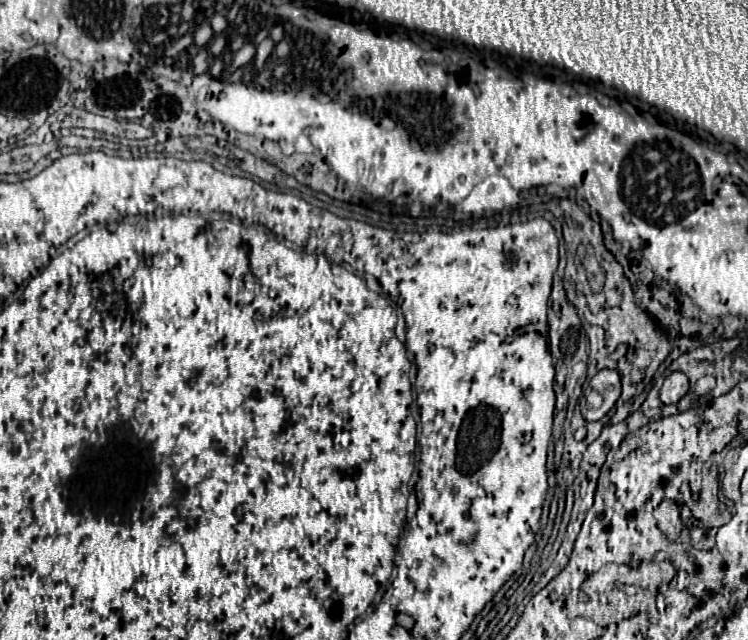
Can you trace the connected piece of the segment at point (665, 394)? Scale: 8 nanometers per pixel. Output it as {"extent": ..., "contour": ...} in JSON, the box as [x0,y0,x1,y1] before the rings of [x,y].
{"extent":[661,371,689,405],"contour":[[[679,371],[677,373],[671,373],[665,379],[663,387],[661,387],[661,401],[665,405],[673,405],[681,397],[685,397],[687,391],[689,391],[689,379],[687,379],[687,375],[685,373],[679,373]]]}

